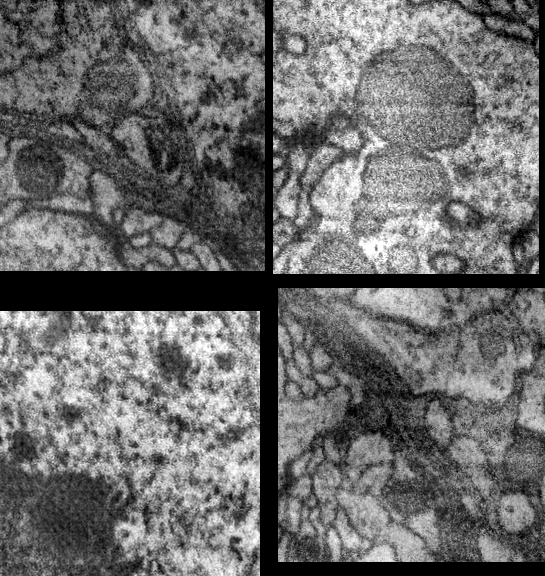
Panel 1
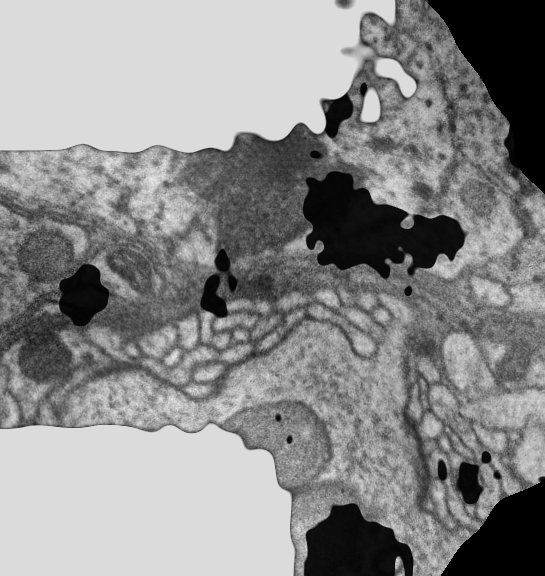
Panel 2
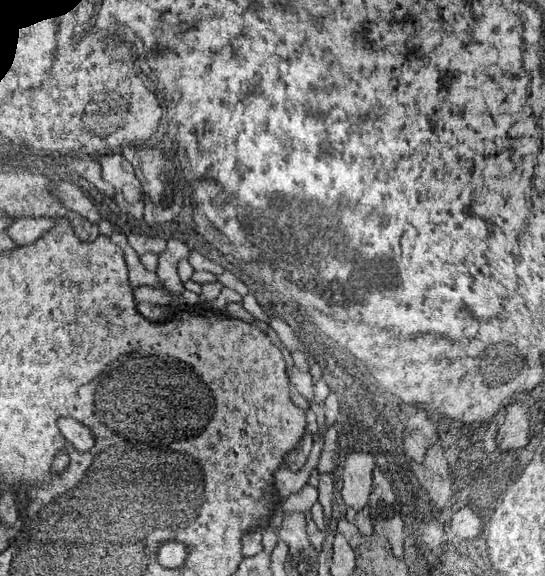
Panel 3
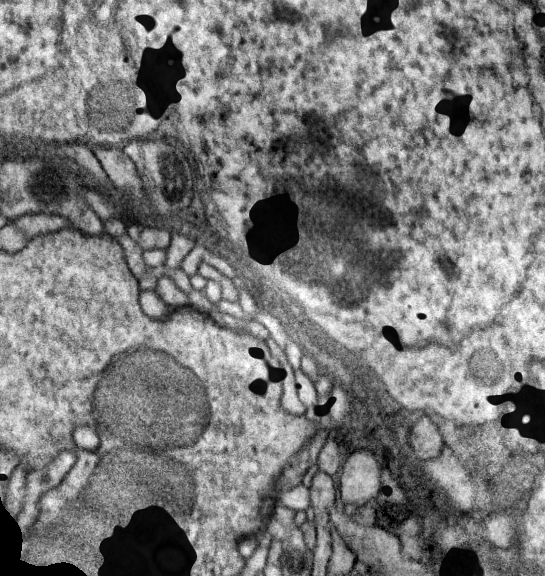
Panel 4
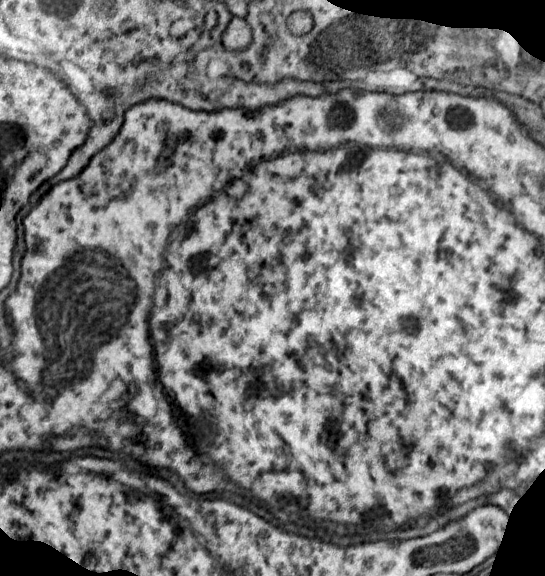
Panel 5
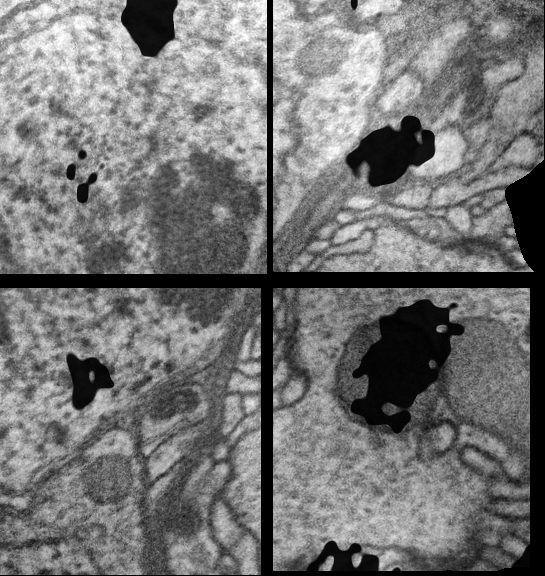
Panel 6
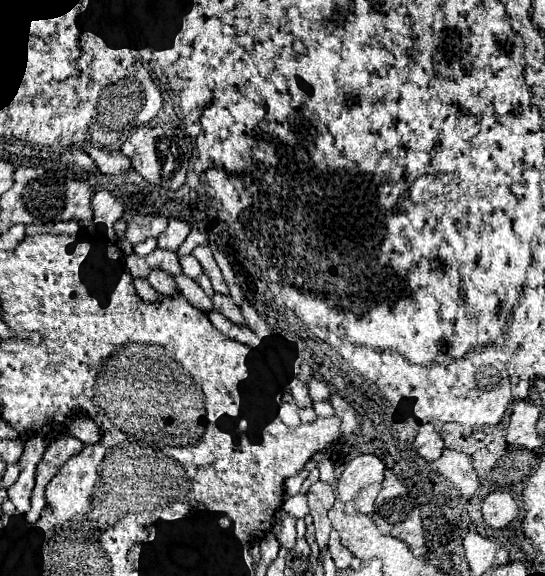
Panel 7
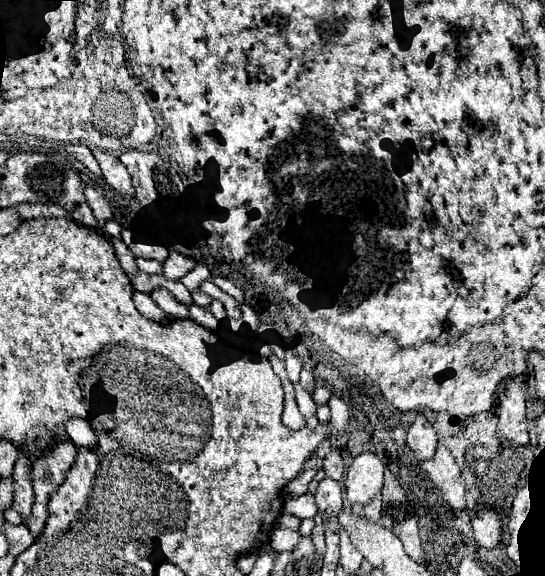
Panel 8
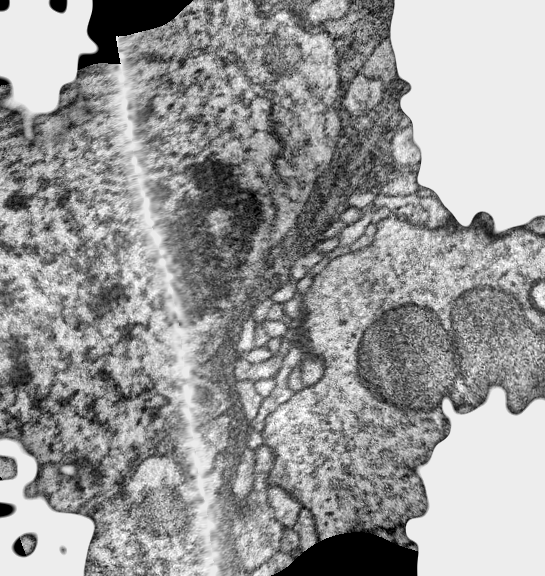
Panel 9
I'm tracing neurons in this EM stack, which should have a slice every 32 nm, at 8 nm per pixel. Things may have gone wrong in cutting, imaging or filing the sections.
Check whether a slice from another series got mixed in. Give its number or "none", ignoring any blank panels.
5

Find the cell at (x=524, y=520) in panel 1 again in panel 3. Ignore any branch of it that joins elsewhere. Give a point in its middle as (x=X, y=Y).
(x=465, y=523)

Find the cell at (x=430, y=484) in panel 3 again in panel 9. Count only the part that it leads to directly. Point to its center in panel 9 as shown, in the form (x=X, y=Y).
(x=385, y=61)

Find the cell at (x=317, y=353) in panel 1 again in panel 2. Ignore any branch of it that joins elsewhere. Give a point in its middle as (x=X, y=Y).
(x=368, y=300)

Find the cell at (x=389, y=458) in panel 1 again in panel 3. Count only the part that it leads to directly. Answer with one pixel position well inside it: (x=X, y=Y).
(x=358, y=474)

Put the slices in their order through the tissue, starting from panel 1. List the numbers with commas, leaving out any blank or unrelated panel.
1, 7, 2, 8, 4, 6, 9, 3

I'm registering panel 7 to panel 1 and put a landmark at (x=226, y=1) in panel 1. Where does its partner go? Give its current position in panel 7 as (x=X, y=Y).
(x=229, y=7)

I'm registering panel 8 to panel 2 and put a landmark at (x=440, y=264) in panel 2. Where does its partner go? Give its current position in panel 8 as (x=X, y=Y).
(x=403, y=392)

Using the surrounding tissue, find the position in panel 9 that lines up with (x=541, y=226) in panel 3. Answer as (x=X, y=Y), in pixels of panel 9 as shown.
(x=150, y=44)

